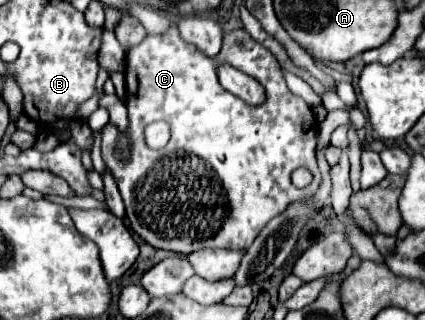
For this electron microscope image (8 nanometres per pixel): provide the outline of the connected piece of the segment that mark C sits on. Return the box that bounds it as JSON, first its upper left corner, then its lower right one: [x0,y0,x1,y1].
[101,24,321,254]

